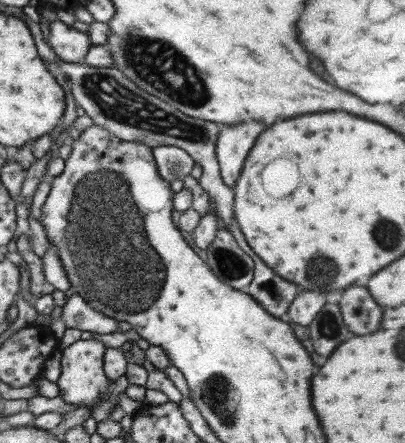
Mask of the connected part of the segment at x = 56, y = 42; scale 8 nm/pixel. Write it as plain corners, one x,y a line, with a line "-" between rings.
60,20
50,22
49,45
64,62
84,63
92,46
88,33
78,31

